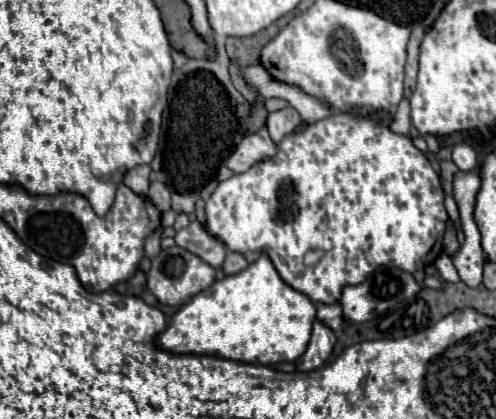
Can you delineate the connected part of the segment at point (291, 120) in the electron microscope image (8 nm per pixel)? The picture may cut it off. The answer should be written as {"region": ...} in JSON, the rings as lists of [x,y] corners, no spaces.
{"region":[[[291,106],[269,112],[269,116],[267,116],[267,128],[269,128],[269,134],[275,144],[279,144],[283,136],[291,134],[299,124],[301,124],[301,116]]]}

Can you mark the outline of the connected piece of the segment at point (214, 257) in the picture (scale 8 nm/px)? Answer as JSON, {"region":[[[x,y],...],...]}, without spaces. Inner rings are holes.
{"region":[[[193,220],[187,228],[179,230],[175,236],[177,246],[197,254],[199,258],[203,258],[207,264],[211,264],[213,268],[221,268],[227,248],[223,242],[219,242],[219,238],[211,236],[205,226],[197,220]]]}

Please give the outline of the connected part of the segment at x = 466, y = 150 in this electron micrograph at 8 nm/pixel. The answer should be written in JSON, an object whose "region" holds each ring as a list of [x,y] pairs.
{"region":[[[463,142],[455,144],[451,158],[453,158],[453,162],[455,162],[455,166],[459,170],[473,170],[473,168],[477,168],[477,154],[475,154],[475,150],[469,144],[463,144]]]}

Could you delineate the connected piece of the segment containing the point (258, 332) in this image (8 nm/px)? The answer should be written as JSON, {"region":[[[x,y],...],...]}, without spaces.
{"region":[[[263,254],[259,256],[259,260],[249,264],[249,268],[231,276],[223,276],[221,280],[215,280],[213,286],[201,290],[201,294],[195,294],[187,304],[183,304],[171,318],[171,324],[157,336],[157,346],[173,354],[229,356],[245,364],[267,366],[277,362],[295,362],[307,350],[311,338],[311,326],[315,322],[315,312],[317,310],[313,302],[305,294],[285,284],[279,272],[275,270],[273,262]]]}

